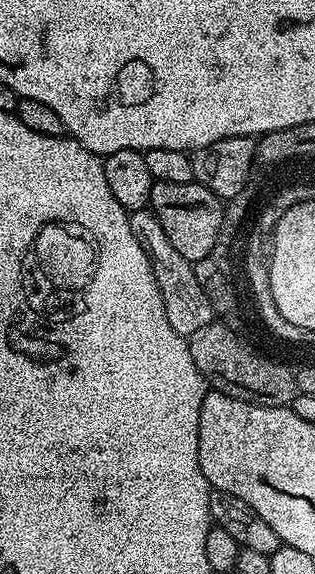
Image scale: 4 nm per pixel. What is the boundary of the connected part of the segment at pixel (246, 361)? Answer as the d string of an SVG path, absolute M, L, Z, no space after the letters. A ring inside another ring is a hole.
M215 321L204 325L204 329L196 329L196 333L188 336L192 361L196 361L196 369L206 378L213 390L224 393L228 397L236 397L240 401L248 401L265 407L285 407L291 403L296 394L294 371L284 364L253 351L234 331L229 331L227 324Z

